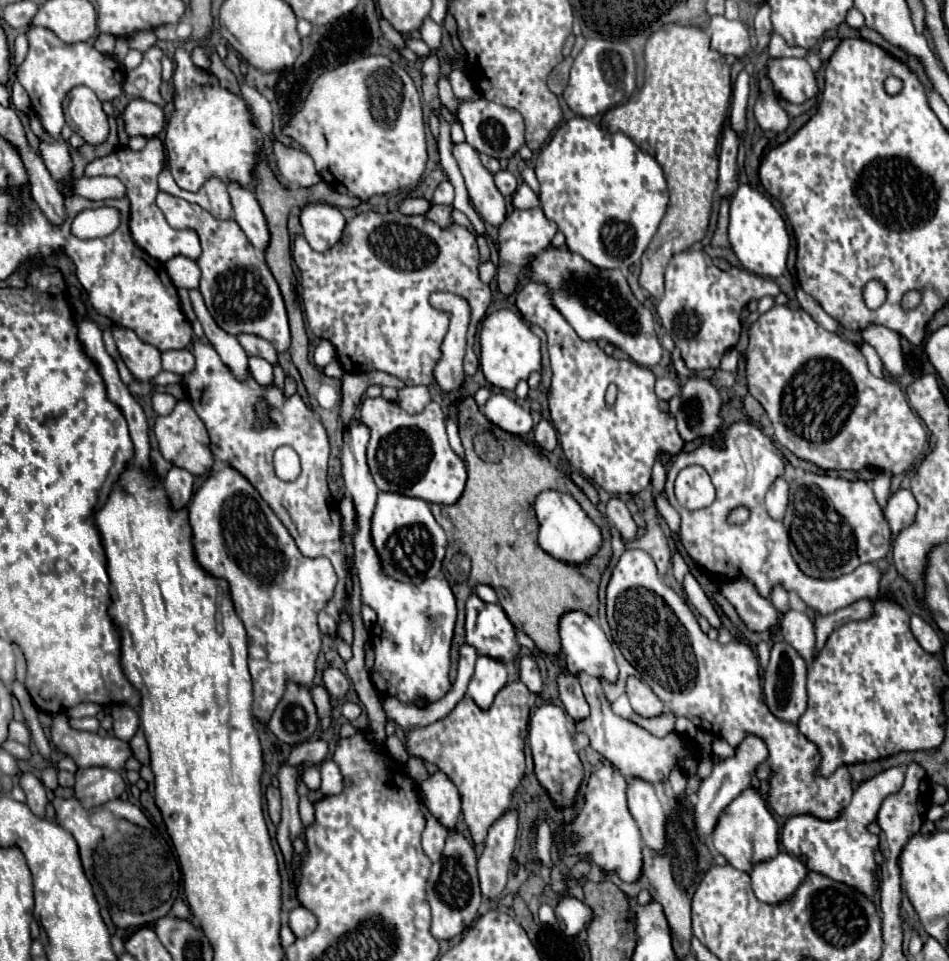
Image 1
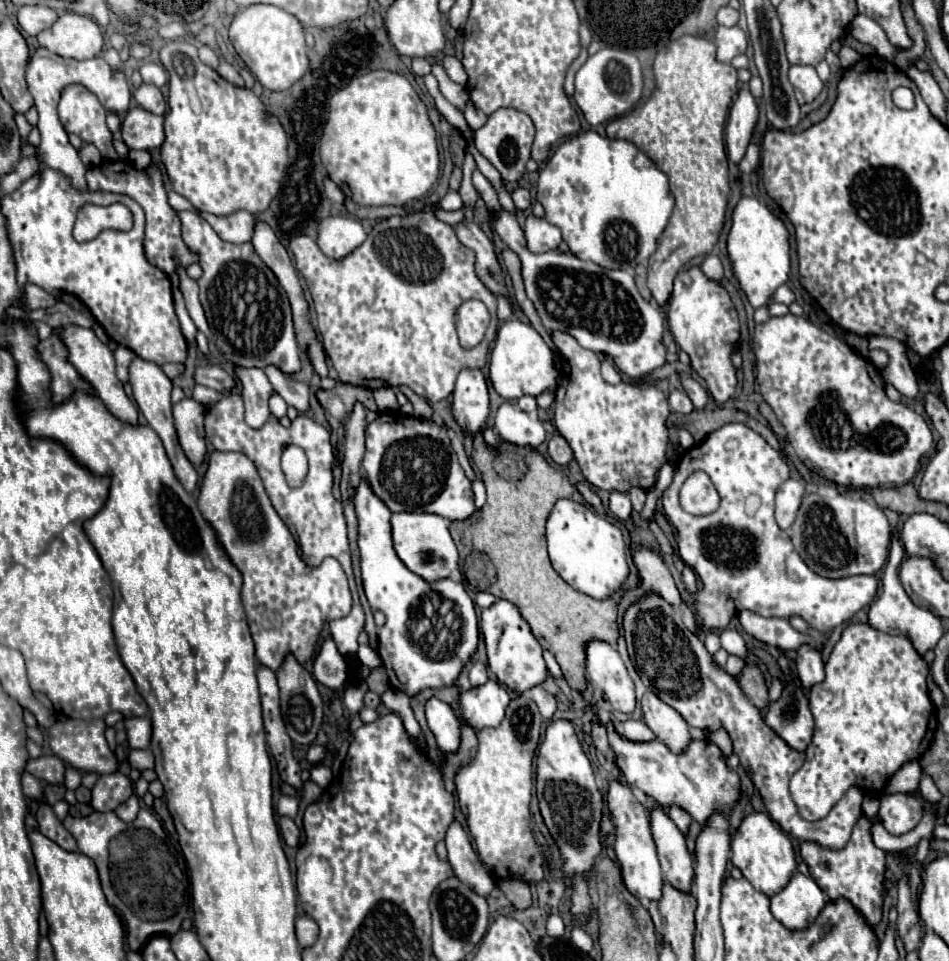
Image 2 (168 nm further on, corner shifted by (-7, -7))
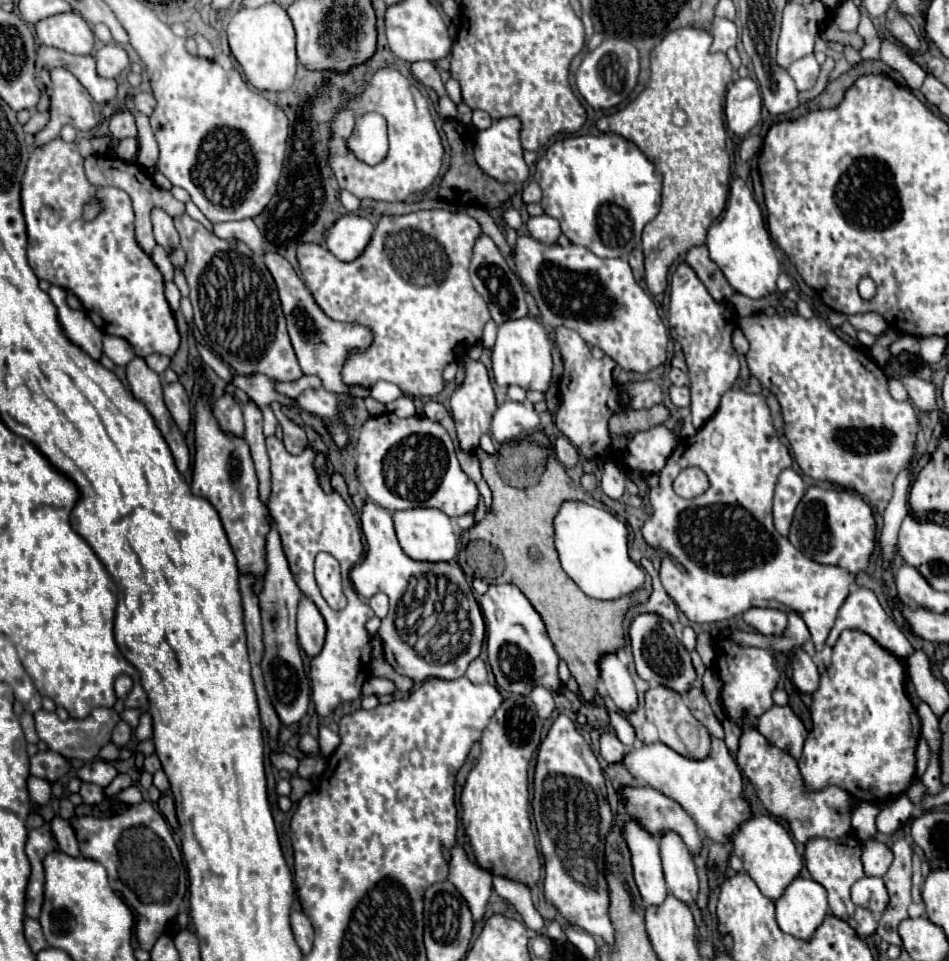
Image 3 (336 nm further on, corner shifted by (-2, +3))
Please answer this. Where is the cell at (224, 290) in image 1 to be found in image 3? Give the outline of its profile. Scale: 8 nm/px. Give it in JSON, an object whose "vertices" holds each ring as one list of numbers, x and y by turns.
{"vertices":[[188,214,176,216,174,226,180,234,180,246,186,252,186,266,182,270,190,286,188,296,194,308,194,324,200,330,206,344,212,348,212,352,230,368,234,368,236,374,250,376,260,372,278,382,296,382,302,376,302,370,298,366,296,354,292,350,292,344,286,332,286,320,282,314,274,278,268,272,262,256,256,256,246,244,238,240,222,240,206,232,206,228,200,222,192,220]]}

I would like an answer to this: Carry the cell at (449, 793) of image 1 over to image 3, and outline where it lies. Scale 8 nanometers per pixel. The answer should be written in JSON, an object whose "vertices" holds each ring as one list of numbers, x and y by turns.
{"vertices":[[462,846,452,848,452,862,448,880,456,886,456,890,466,900,474,924,480,922,486,914,486,904,492,894,492,876,480,866,472,864]]}

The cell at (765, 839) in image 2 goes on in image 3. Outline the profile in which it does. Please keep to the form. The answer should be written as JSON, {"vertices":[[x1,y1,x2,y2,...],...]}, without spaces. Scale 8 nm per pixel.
{"vertices":[[756,816,744,822,740,830,734,834,732,844,734,844,734,854,744,862,744,870,756,882,760,892,772,900,778,900,784,894,786,886,800,874,804,866,802,856,796,854,788,830,772,816]]}

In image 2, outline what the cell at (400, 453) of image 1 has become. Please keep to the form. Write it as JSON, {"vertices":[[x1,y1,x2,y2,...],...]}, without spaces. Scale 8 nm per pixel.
{"vertices":[[381,412,367,426,363,472,373,492,391,512,431,512,449,520,465,520,475,512,471,480,453,454,447,426,401,412]]}

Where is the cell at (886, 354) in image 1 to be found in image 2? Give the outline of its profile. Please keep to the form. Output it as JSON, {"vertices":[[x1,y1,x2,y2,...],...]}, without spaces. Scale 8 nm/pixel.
{"vertices":[[871,336,869,338,869,348,879,348,889,354,889,364,885,366,885,380,893,384,903,396,915,398,917,396,917,378,913,368,909,366,907,354,905,354,905,344,889,338,889,336]]}

